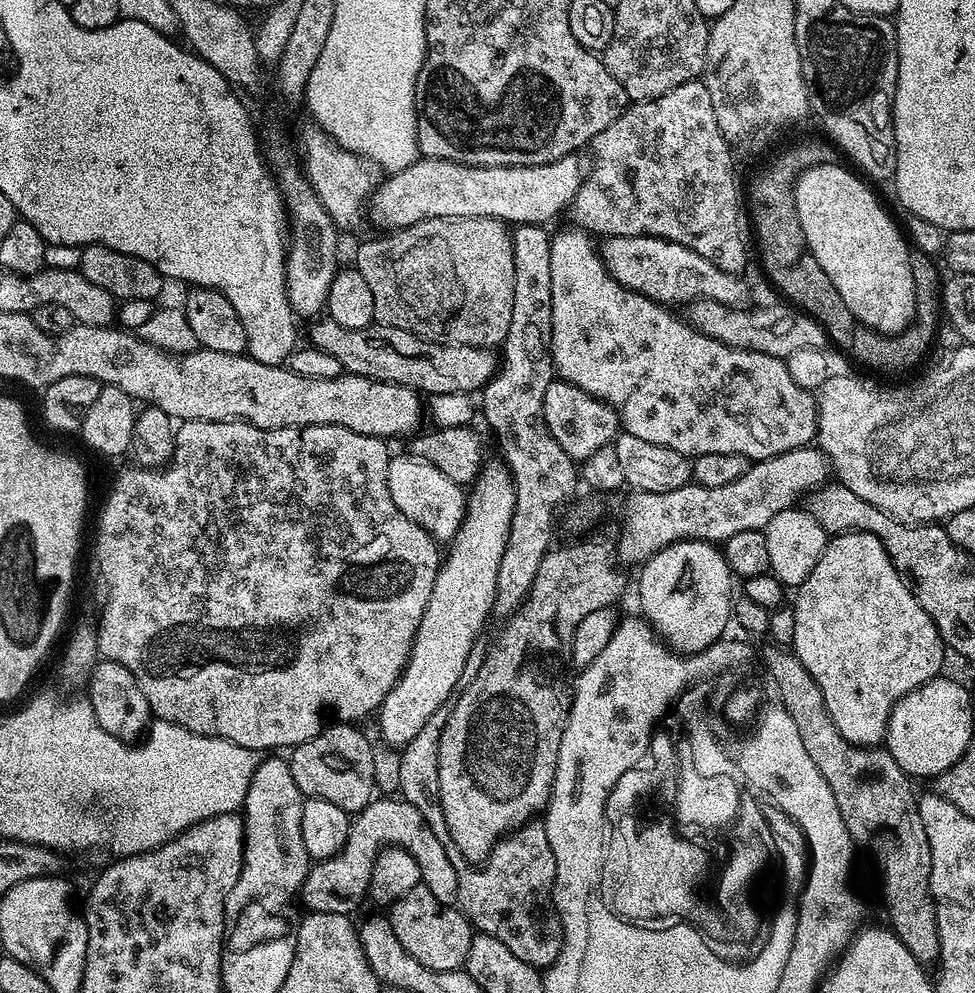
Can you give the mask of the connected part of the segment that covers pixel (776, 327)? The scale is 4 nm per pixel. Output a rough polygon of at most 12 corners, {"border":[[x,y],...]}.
{"border":[[695,300],[686,319],[726,346],[781,358],[828,335],[795,307]]}

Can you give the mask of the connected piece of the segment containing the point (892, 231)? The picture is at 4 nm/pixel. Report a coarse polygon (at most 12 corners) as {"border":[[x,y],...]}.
{"border":[[851,167],[796,178],[798,226],[857,325],[901,332],[910,244]]}

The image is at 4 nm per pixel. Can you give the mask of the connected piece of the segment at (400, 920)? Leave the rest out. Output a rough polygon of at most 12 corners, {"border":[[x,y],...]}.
{"border":[[422,882],[391,905],[398,942],[422,966],[468,962],[473,925]]}

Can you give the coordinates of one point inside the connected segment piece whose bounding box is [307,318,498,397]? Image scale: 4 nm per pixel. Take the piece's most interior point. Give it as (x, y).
(379, 352)

